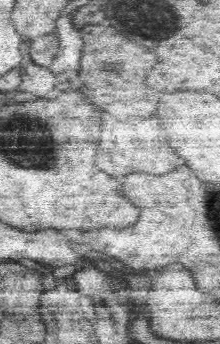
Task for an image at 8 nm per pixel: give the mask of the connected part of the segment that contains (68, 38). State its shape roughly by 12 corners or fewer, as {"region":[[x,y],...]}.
{"region":[[67,17],[55,27],[61,33],[61,51],[50,67],[59,73],[74,69],[80,60],[82,39]]}

